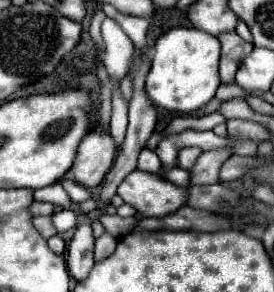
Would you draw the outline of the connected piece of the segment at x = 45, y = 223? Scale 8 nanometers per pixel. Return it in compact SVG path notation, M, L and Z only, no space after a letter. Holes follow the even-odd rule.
M40 215L40 217L33 217L32 224L38 229L38 231L40 231L40 235L46 240L57 233L52 224L52 219L50 219L50 215L46 215L46 217L42 217L42 215ZM46 235L50 235L50 237L46 237Z

